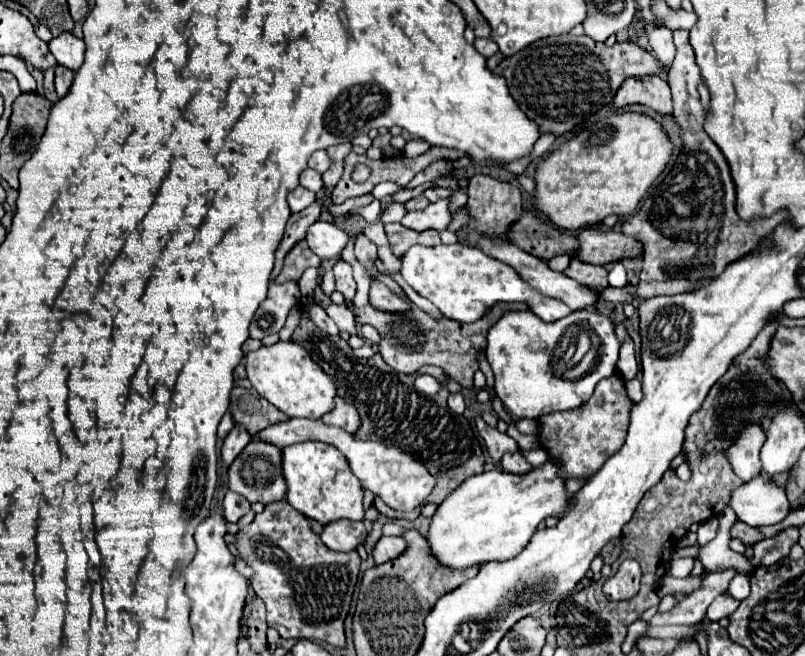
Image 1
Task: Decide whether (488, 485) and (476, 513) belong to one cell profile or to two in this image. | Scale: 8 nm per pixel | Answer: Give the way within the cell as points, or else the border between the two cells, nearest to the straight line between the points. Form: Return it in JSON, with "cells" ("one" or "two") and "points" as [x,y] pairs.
{"cells":"one","points":[[478,506]]}

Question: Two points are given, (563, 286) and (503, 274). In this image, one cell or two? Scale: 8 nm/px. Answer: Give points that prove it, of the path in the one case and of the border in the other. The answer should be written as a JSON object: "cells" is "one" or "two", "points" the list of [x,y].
{"cells":"two","points":[[468,244],[481,249],[487,255],[503,263],[507,263],[521,276],[523,281],[543,293],[543,295],[563,301],[572,312]]}

